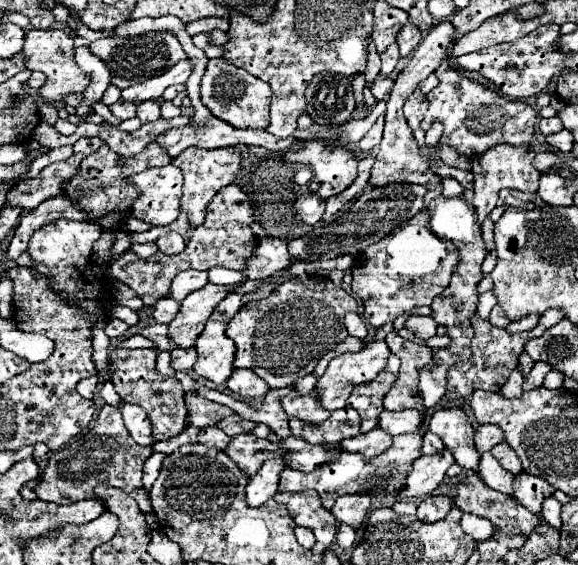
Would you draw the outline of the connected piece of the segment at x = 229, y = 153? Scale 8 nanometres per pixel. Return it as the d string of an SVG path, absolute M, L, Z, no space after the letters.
M217 148L217 150L203 150L201 160L187 160L185 164L185 182L183 182L183 196L181 196L181 210L187 212L191 226L199 226L205 220L205 212L213 196L233 182L241 170L241 152L239 148Z

